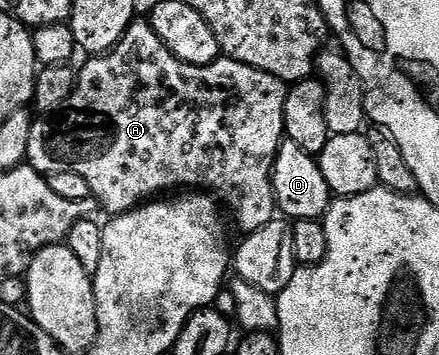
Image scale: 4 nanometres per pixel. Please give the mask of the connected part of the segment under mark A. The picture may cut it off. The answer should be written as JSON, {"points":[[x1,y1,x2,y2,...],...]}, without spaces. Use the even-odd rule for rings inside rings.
{"points":[[134,20,126,28,125,35,112,51,90,57,87,62,89,63,85,67,80,67,77,86,73,90,73,95,66,100,65,105,60,110,38,117,34,121,30,134,28,165,38,168,53,166,49,168,56,168,63,172,79,172,79,176,83,176,83,180,87,180,90,195,94,199,97,197,98,204,109,213,109,216,135,210,138,206,164,195,161,194,164,190,173,190,176,186,194,186,192,188,194,191,208,192,224,209,226,206,233,213,238,228,245,234,253,234,259,228,266,226,268,222,274,221,278,208,273,191,273,165,285,138,283,108,285,107,286,83,280,82,275,76,271,76,259,68,251,68,247,64,224,56,206,66,187,64,173,55,171,48,167,48,167,44,163,44,163,40,159,40,153,27,145,20]]}

